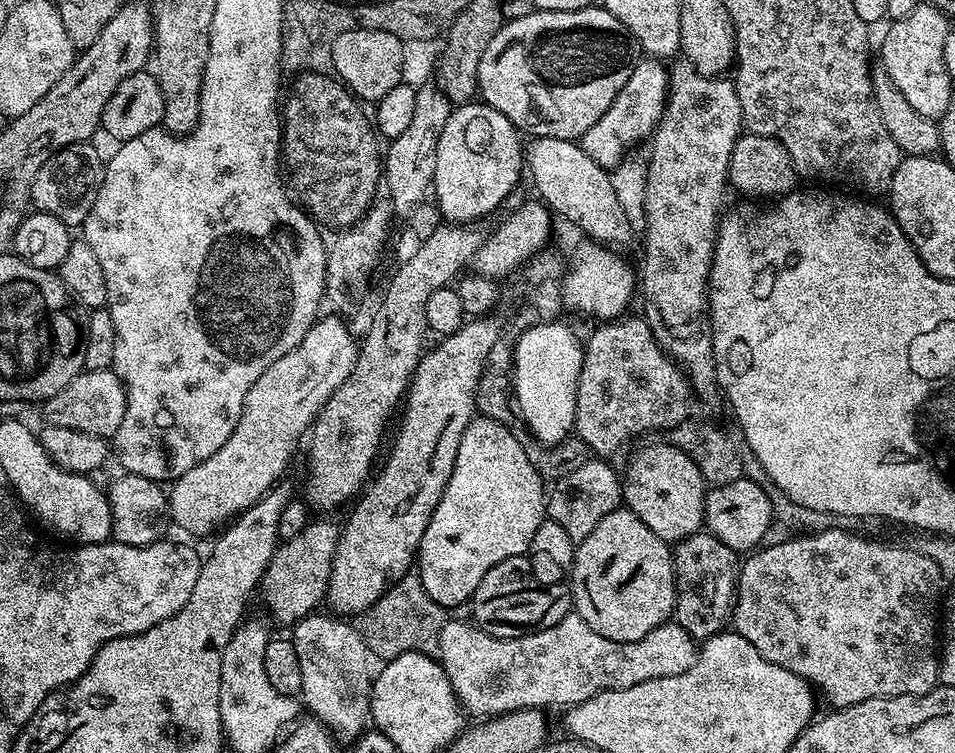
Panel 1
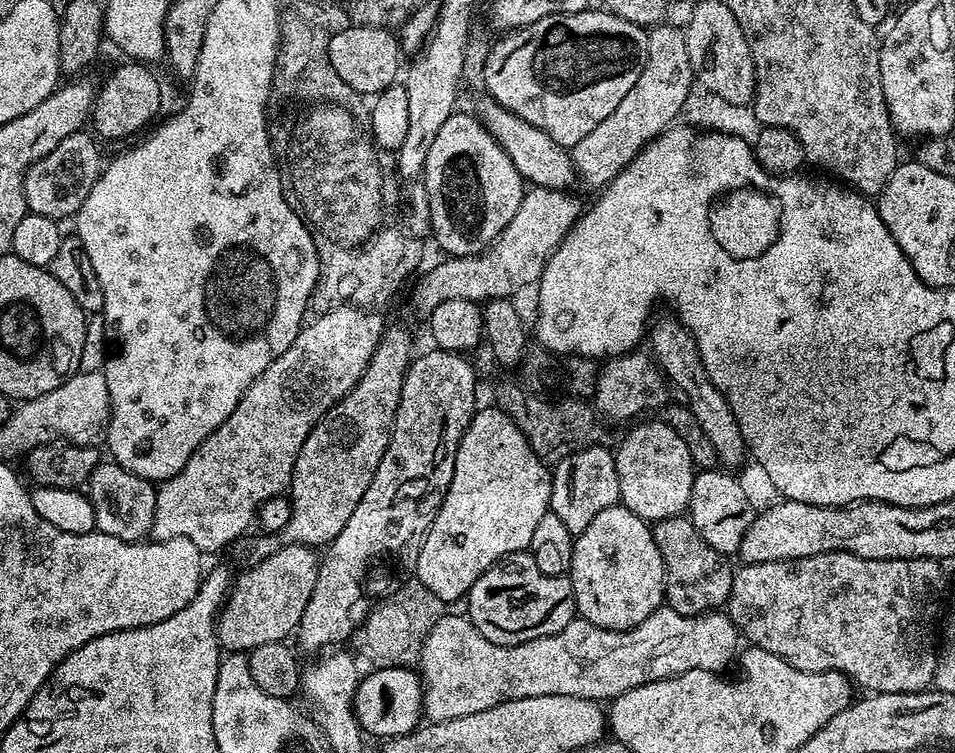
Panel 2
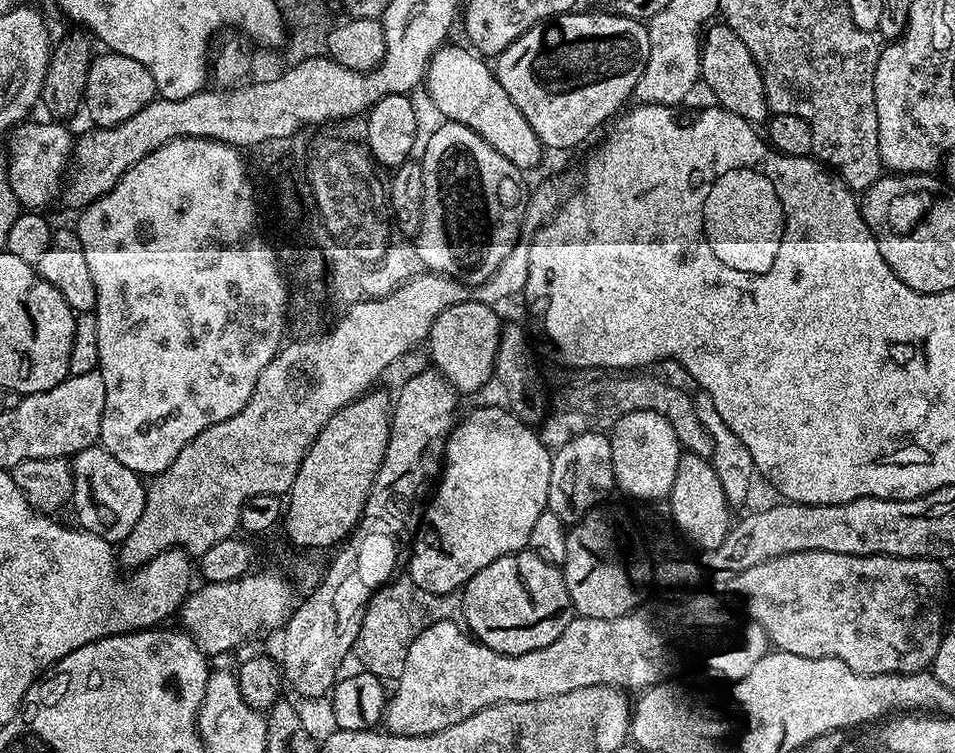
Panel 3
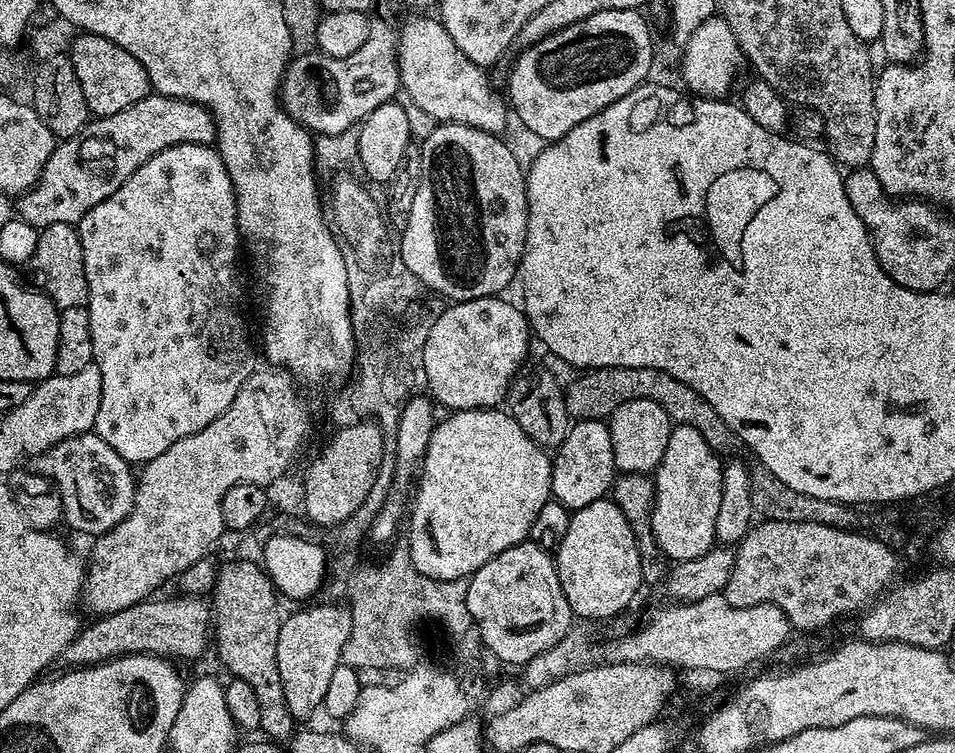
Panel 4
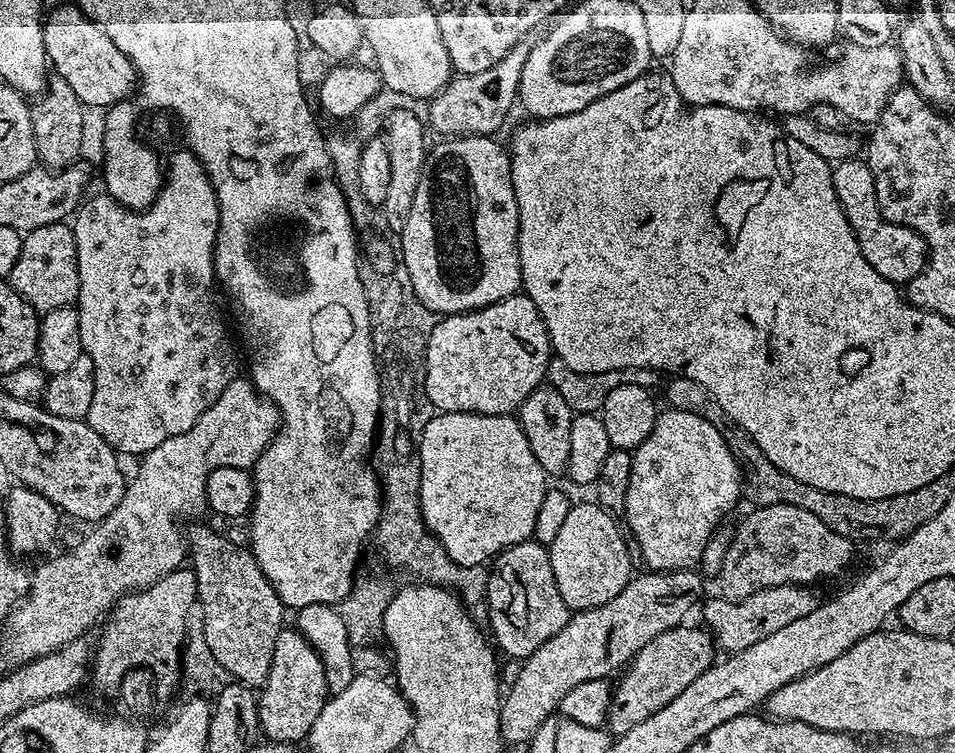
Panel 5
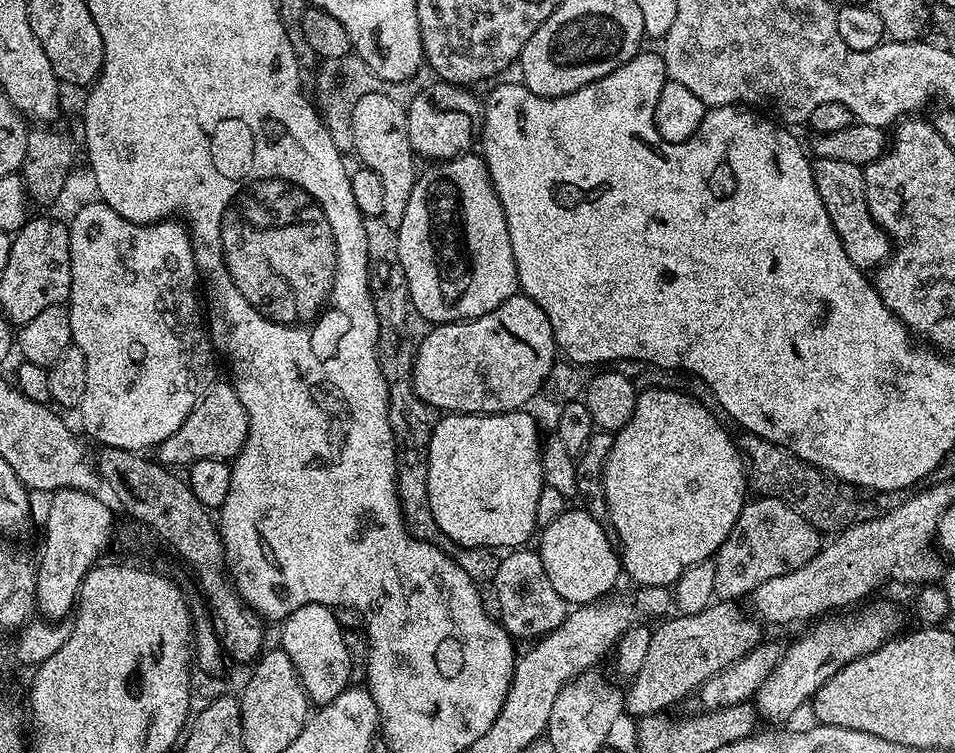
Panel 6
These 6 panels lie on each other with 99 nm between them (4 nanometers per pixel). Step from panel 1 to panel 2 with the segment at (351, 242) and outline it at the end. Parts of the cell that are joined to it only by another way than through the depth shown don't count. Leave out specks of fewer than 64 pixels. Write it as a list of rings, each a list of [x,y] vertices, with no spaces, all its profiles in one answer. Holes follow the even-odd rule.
[[[384,224],[366,243],[357,248],[337,248],[321,267],[321,283],[310,301],[313,313],[328,313],[337,305],[380,306],[386,303],[417,268],[422,258],[423,241],[413,238],[401,225]]]

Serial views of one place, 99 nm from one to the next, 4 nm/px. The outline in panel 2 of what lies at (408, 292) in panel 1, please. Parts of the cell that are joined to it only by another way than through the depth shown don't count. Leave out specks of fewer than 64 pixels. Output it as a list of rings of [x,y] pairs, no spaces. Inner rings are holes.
[[[385,327],[384,337],[378,342],[362,378],[312,427],[306,442],[302,442],[302,450],[298,450],[290,485],[290,522],[280,532],[245,534],[232,541],[230,553],[234,563],[251,566],[291,544],[327,546],[342,534],[342,526],[346,526],[350,514],[362,502],[362,494],[366,494],[366,486],[370,486],[378,462],[386,454],[404,377],[413,359],[411,334],[404,328]]]

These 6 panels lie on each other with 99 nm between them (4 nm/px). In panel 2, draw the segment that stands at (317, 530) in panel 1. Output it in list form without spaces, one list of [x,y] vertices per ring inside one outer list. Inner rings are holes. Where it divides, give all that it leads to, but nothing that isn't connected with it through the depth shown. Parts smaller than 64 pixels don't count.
[[[291,544],[279,548],[270,558],[245,567],[241,576],[235,577],[228,599],[216,618],[216,637],[225,653],[245,654],[266,642],[284,642],[288,635],[300,627],[302,610],[314,594],[314,582],[318,582],[320,556],[309,545]]]

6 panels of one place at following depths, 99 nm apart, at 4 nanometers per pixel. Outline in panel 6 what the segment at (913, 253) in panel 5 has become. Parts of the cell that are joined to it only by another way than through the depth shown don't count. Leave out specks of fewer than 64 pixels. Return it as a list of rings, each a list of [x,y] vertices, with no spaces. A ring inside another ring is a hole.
[[[819,158],[813,163],[812,173],[814,186],[818,186],[818,194],[822,197],[822,206],[826,206],[826,214],[830,214],[830,222],[842,242],[842,250],[846,250],[846,258],[850,258],[850,262],[854,262],[854,266],[862,270],[879,268],[890,255],[890,241],[887,234],[878,226],[878,222],[874,222],[868,209],[863,167],[854,162],[838,162],[838,158]]]

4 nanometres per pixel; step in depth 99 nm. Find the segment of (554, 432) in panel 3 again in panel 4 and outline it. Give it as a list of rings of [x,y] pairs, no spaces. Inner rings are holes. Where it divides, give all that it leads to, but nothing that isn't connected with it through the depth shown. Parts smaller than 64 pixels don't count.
[[[610,367],[591,369],[577,376],[580,377],[565,389],[567,410],[573,419],[605,419],[623,402],[633,401],[634,398],[650,398],[666,410],[673,423],[692,425],[709,433],[718,430],[718,419],[712,417],[713,407],[692,387],[665,371],[654,370],[653,367]]]

